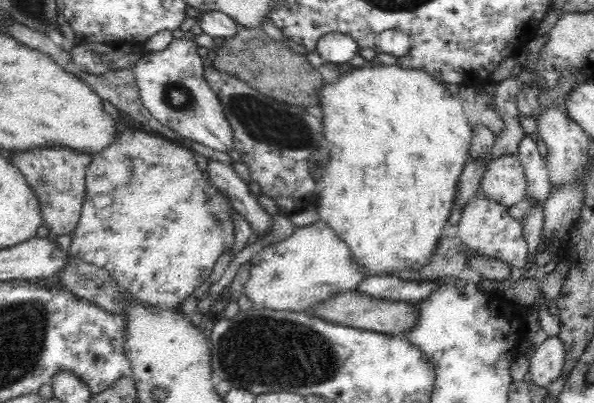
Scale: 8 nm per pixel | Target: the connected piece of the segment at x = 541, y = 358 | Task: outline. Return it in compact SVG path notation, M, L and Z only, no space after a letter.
M548 337L535 347L532 358L527 363L531 382L536 386L547 387L560 378L565 363L564 345L558 337Z

